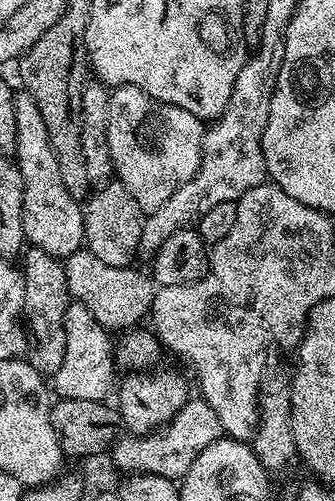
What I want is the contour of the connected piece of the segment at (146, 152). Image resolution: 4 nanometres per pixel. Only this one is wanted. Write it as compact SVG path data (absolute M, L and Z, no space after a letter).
M126 83L122 87L113 88L109 92L110 106L107 127L108 149L117 178L132 193L136 205L144 213L160 209L180 185L184 185L196 173L202 160L202 137L204 134L203 120L197 119L186 109L180 109L171 103L162 103L153 99L143 87L135 83Z

